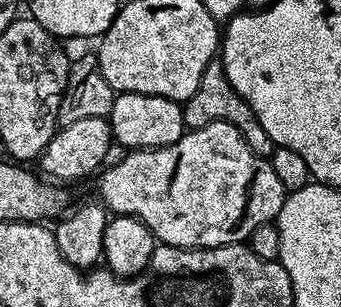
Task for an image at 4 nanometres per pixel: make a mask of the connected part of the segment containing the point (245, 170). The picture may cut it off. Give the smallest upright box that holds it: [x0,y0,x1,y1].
[98,122,289,250]

